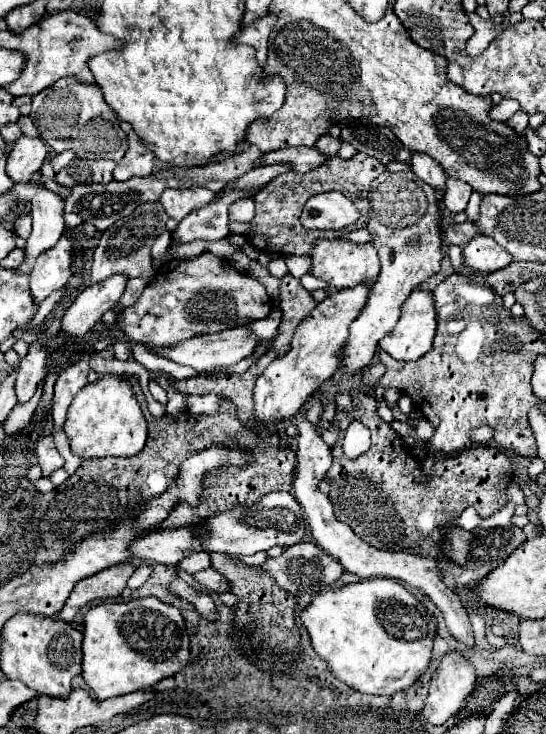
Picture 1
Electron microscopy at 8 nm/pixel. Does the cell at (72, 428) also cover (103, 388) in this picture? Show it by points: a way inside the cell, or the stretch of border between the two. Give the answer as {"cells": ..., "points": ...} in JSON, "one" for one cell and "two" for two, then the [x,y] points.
{"cells":"one","points":[[90,408]]}

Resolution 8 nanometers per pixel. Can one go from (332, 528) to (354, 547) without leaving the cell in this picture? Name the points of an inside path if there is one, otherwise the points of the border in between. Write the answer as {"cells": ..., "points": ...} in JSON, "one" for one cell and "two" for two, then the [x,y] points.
{"cells":"one","points":[[339,542]]}

